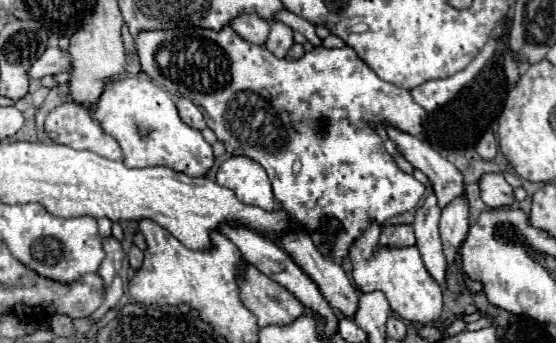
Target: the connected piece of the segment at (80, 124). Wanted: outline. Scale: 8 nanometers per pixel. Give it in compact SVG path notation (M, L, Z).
M66 102L52 110L46 118L46 132L54 142L74 150L92 150L108 160L124 160L120 144L106 134L80 104Z

